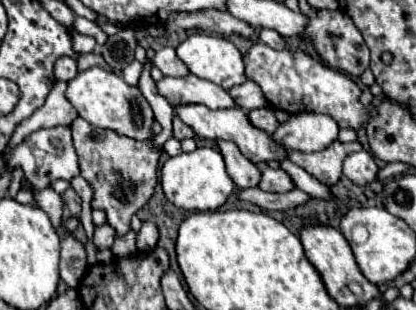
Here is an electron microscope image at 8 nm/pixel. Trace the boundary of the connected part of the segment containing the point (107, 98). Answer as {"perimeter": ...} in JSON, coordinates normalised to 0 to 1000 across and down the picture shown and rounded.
{"perimeter":[[[238,213],[200,226],[175,258],[161,265],[156,310],[180,342],[185,368],[195,381],[204,381],[209,394],[219,394],[224,406],[262,413],[262,419],[276,419],[286,432],[300,432],[315,445],[339,445],[339,452],[368,439],[368,426],[363,426],[363,400],[368,400],[363,342],[349,329],[349,316],[339,316],[334,284],[300,271],[300,258],[272,232],[257,232]]]}

